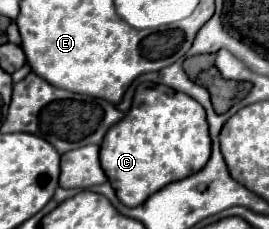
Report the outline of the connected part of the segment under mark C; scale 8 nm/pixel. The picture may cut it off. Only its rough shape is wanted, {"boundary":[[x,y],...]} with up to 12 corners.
{"boundary":[[140,84],[100,144],[124,206],[210,158],[204,108]]}

